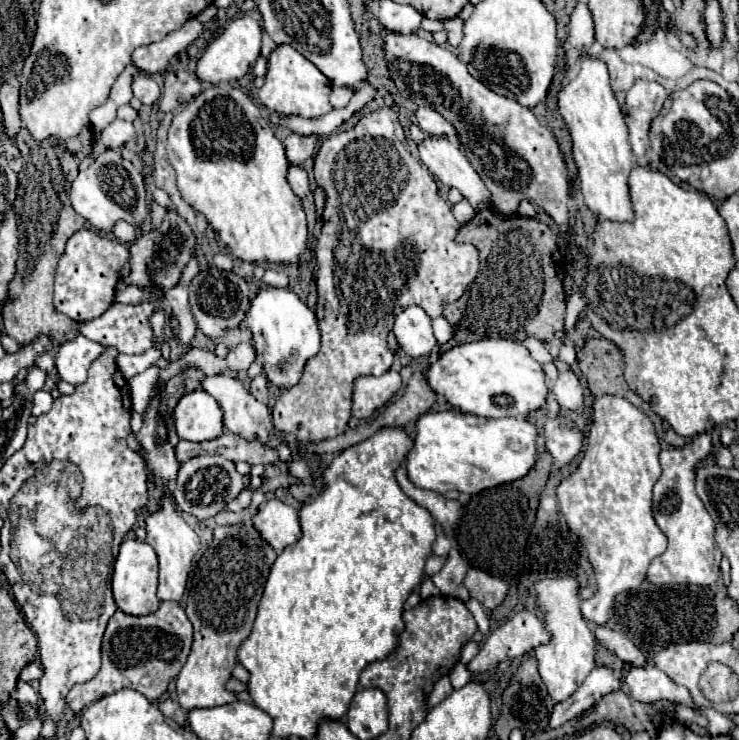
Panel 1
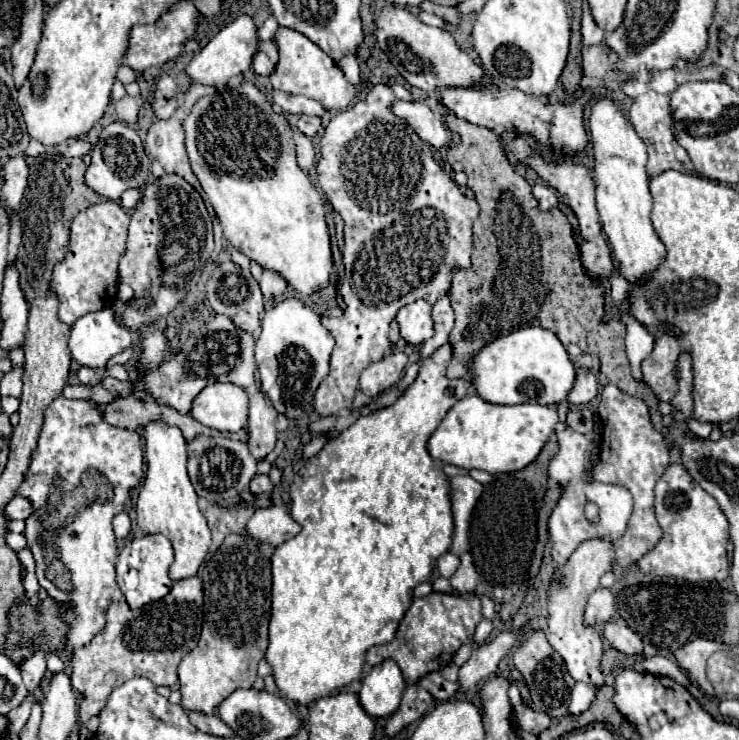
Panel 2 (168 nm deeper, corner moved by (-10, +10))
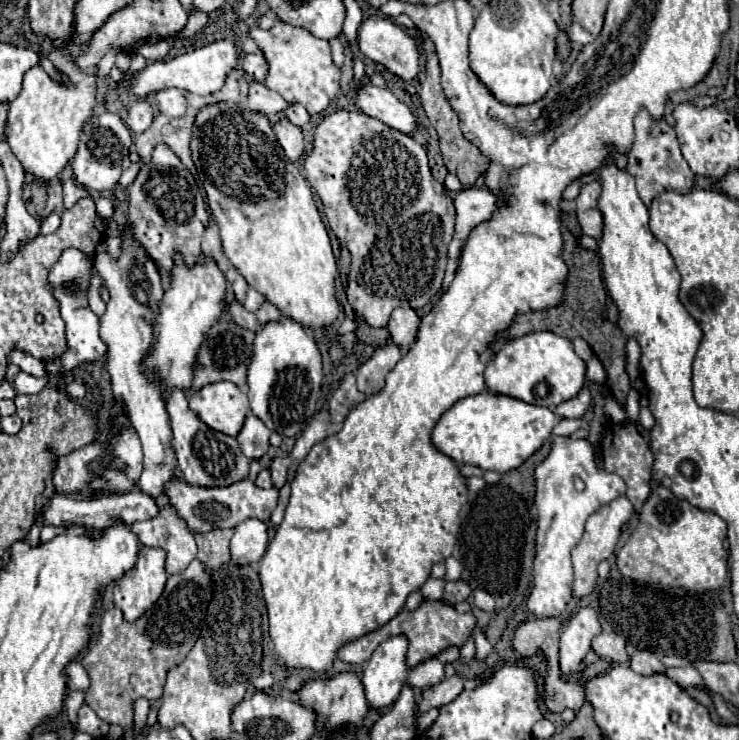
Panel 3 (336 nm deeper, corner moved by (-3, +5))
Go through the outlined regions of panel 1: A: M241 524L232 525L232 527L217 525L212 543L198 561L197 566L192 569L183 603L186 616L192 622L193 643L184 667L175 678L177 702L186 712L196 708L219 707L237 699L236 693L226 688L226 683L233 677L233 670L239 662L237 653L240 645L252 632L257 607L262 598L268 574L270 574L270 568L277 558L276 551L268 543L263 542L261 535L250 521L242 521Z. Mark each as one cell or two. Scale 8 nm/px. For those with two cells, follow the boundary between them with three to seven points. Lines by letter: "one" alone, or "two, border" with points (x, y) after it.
A: one

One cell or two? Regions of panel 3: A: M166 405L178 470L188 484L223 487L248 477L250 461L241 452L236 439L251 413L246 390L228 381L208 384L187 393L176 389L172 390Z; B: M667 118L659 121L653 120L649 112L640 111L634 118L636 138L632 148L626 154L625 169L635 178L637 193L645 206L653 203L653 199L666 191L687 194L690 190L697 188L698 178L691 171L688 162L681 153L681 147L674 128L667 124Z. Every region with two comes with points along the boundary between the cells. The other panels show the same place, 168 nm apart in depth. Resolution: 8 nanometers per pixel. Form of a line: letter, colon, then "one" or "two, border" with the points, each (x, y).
A: two, border (186, 393), (188, 407), (202, 421), (213, 429), (222, 431), (235, 438)
B: one

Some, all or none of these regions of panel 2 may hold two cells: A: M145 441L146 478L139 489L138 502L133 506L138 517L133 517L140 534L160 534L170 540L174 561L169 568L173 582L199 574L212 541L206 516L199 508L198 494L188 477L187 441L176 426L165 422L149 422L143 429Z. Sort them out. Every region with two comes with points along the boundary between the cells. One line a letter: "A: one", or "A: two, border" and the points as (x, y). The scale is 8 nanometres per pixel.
A: one

